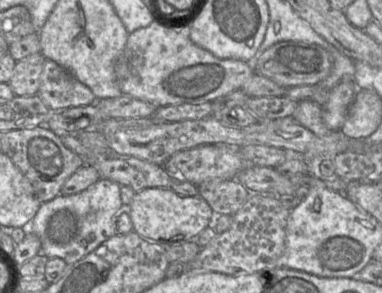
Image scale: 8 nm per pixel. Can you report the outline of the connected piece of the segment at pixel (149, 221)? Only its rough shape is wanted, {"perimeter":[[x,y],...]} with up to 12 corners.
{"perimeter":[[146,188],[125,207],[133,231],[169,246],[215,213],[201,196]]}

